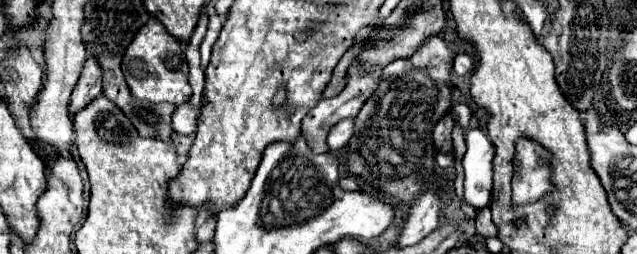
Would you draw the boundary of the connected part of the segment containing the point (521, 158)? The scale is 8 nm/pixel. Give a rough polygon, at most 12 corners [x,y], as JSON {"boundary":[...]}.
{"boundary":[[516,141],[512,207],[536,203],[554,189],[550,151]]}

